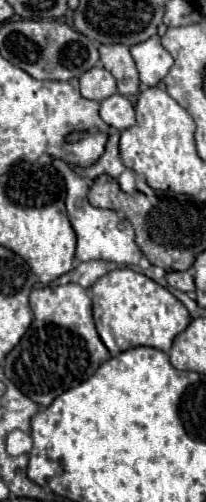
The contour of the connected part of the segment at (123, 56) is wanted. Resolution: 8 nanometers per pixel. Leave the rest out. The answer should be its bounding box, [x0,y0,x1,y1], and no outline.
[100,44,138,96]

